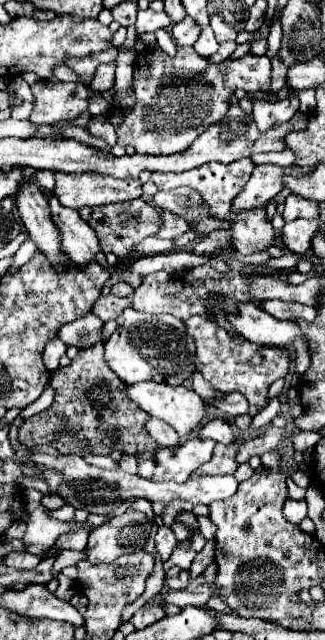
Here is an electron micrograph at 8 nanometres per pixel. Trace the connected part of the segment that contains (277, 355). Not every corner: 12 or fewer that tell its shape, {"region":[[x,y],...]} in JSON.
{"region":[[188,318],[196,370],[220,392],[244,394],[248,414],[288,374],[288,350],[232,340]]}

